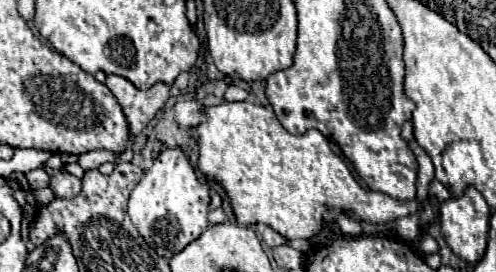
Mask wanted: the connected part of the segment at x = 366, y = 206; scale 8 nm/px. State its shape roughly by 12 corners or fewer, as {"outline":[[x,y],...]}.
{"outline":[[207,107],[199,169],[243,225],[315,237],[343,213],[419,211],[434,166],[415,141],[417,199],[365,191],[317,129],[271,107]]}

